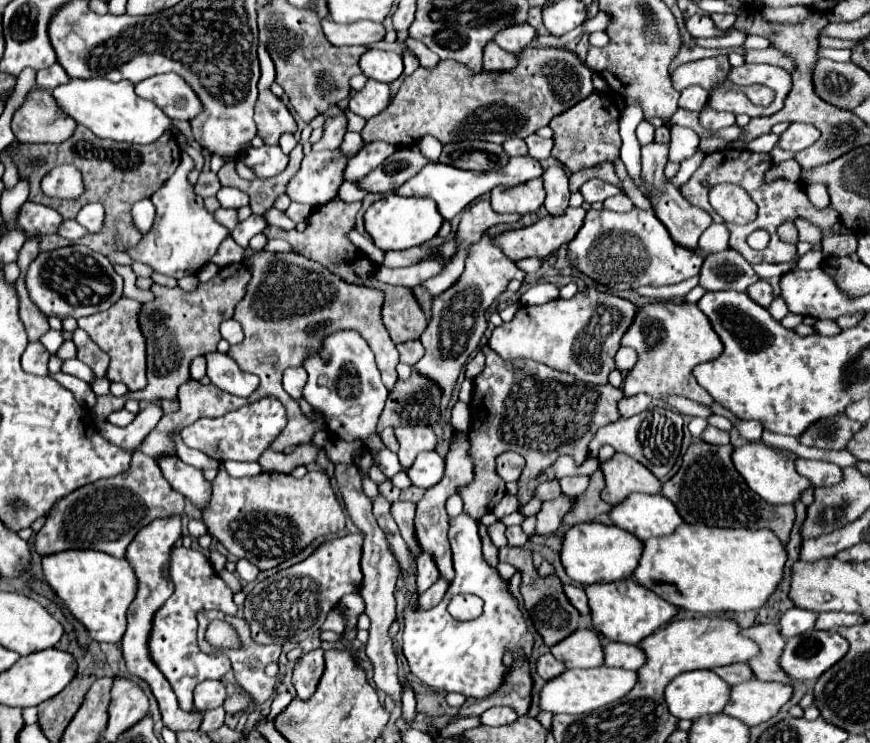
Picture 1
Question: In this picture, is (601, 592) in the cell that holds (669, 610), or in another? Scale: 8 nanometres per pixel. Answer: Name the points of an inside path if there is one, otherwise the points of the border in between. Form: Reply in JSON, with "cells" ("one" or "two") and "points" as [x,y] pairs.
{"cells":"one","points":[[656,601],[619,604]]}

